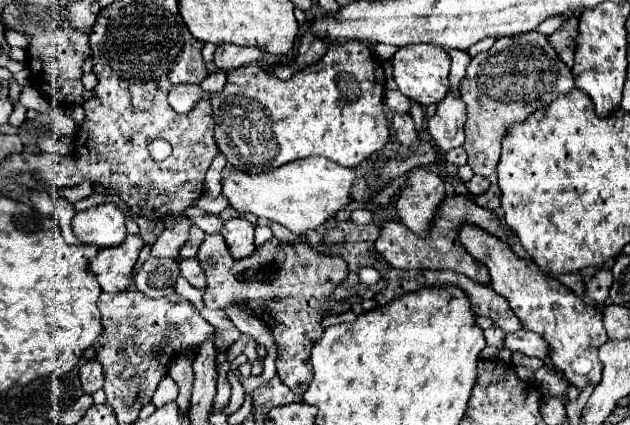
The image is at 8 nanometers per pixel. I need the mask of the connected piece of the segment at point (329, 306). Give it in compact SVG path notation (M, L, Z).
M205 235L197 255L205 275L207 287L203 303L209 309L223 309L231 305L246 305L255 317L263 319L275 339L277 347L277 375L281 383L293 393L303 395L313 379L309 353L317 339L321 339L323 317L349 311L349 305L333 299L333 289L345 281L347 263L339 255L313 249L305 237L295 241L279 241L271 237L257 251L241 261L229 255L223 235Z

